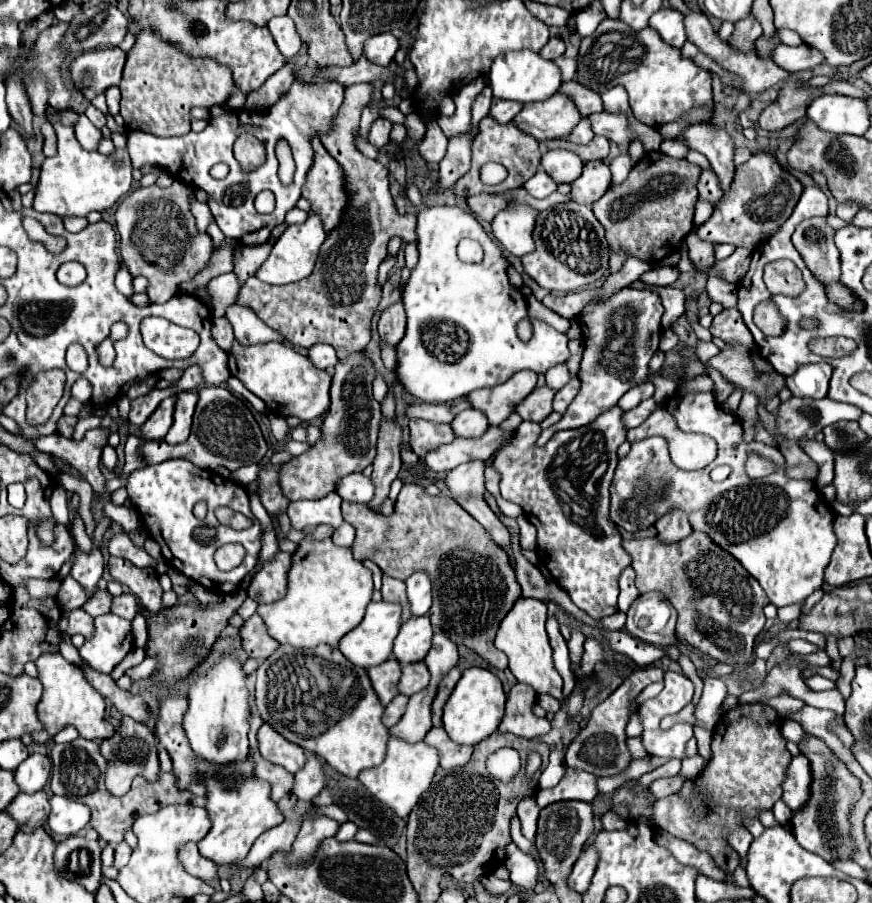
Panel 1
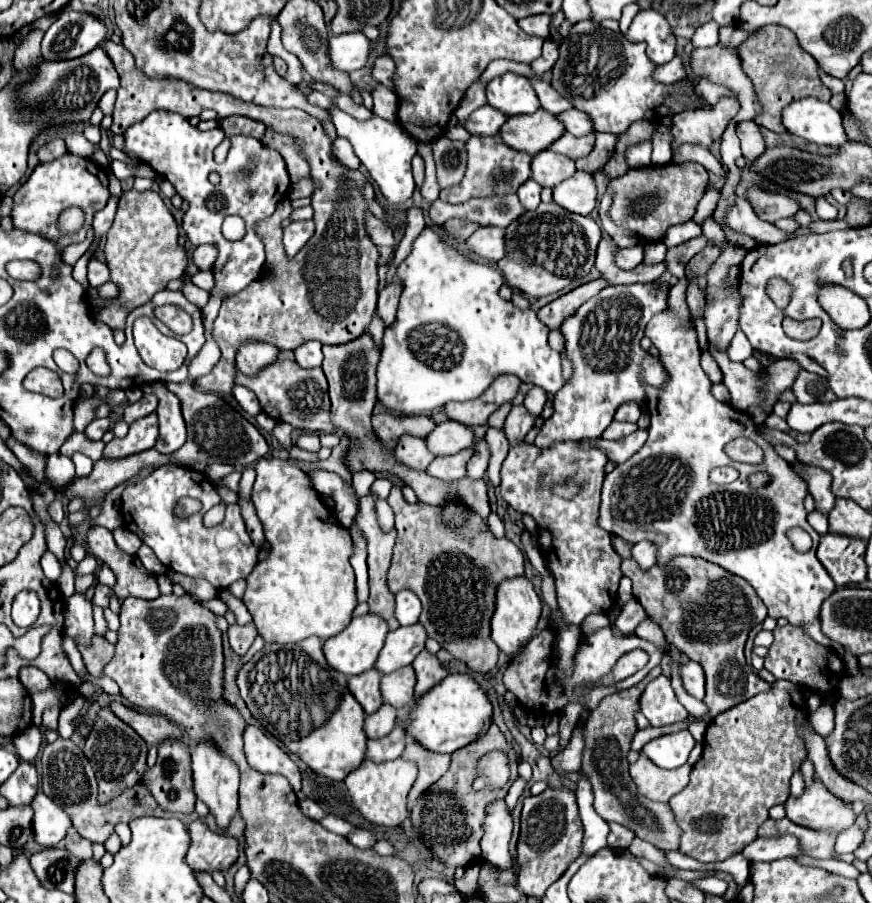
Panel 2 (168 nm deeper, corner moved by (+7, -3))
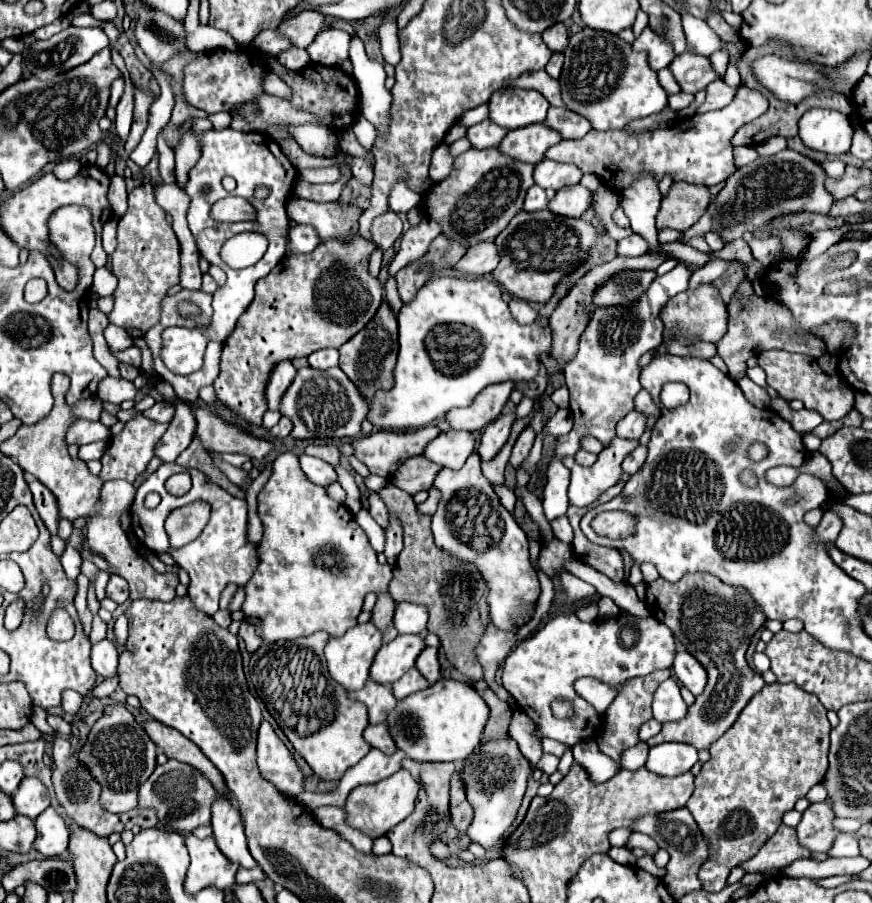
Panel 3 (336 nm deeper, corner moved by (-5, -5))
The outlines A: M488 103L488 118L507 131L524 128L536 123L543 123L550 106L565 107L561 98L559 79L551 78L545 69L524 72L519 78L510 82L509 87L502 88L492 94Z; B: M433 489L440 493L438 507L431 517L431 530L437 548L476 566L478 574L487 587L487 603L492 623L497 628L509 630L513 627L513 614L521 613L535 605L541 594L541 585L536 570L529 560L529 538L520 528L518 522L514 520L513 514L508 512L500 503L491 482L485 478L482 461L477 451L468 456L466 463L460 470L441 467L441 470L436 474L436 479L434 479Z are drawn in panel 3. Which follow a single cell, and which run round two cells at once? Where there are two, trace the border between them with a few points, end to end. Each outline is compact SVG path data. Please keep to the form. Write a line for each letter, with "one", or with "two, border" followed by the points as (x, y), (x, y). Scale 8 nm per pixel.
A: two, border (510, 86), (535, 89), (550, 105)
B: one

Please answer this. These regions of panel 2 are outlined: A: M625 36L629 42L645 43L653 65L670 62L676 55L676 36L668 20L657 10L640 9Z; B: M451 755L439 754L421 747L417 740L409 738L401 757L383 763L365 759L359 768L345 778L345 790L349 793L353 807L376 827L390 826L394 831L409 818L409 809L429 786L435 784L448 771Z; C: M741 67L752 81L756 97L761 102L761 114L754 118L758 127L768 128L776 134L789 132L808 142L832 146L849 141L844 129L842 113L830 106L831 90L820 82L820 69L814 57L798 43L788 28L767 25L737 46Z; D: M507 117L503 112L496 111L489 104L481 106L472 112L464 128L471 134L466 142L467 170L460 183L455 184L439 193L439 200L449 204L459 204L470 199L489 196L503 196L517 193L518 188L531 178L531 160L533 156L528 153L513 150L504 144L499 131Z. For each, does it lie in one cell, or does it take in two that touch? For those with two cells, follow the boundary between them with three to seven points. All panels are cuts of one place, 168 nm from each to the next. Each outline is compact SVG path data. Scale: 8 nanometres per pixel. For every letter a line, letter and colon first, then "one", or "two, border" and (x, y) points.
A: one
B: two, border (401, 757), (410, 759), (416, 764), (418, 769), (407, 795), (406, 807), (408, 809)
C: two, border (827, 102), (810, 96), (792, 101), (781, 114), (781, 122), (787, 131)
D: two, border (471, 135), (485, 134), (498, 135)

